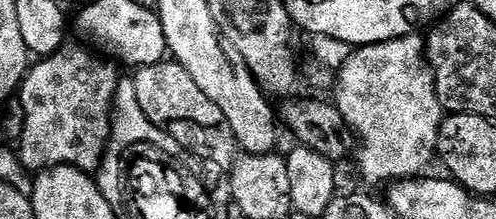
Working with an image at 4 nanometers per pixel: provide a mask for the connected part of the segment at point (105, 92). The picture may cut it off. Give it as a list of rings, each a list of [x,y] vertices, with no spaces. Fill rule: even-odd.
[[[68,44],[37,61],[40,63],[35,63],[25,74],[18,91],[20,110],[24,113],[18,153],[29,172],[55,166],[77,166],[92,172],[100,166],[112,136],[110,115],[118,98],[116,66],[103,61]]]

